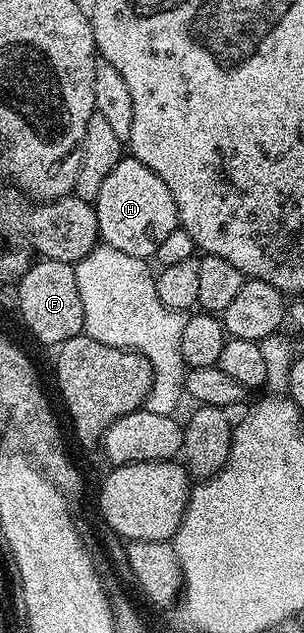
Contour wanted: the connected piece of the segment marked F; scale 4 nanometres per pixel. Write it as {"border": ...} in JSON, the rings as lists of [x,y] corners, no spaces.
{"border":[[[38,259],[17,281],[16,313],[22,316],[27,331],[40,344],[57,347],[68,339],[83,336],[88,321],[88,306],[80,303],[80,287],[76,287],[76,271],[71,262]]]}

